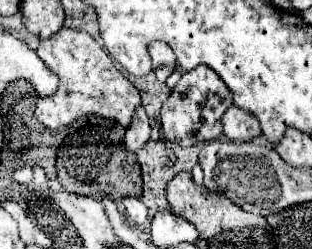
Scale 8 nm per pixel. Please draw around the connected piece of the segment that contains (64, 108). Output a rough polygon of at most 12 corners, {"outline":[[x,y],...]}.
{"outline":[[62,26],[38,56],[60,80],[46,128],[130,124],[140,94],[90,34]]}

